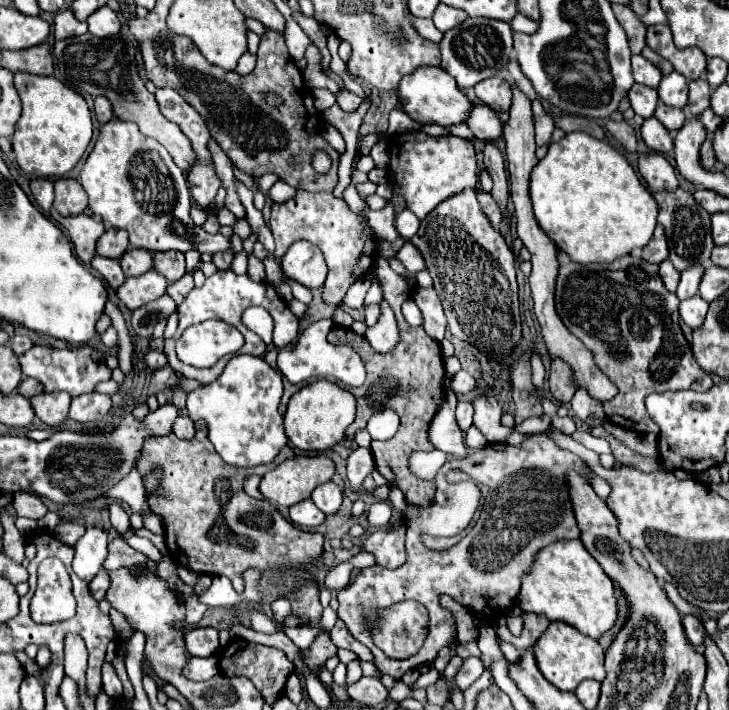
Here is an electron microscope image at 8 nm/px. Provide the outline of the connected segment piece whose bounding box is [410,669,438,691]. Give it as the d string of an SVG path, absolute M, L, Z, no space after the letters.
M430 669L428 673L422 673L422 675L418 677L418 681L414 683L414 687L410 687L410 689L412 689L412 691L416 691L416 689L426 689L426 687L432 685L436 679L438 679L438 671L436 671L436 669Z

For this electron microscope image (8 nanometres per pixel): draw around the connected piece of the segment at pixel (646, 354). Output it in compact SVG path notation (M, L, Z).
M558 251L560 273L556 281L556 311L564 325L578 337L584 339L586 347L596 353L596 365L618 385L618 395L608 401L604 407L606 417L616 423L624 425L638 433L658 433L658 425L650 419L644 399L654 391L708 391L712 387L712 379L694 359L694 353L680 329L680 315L678 303L680 299L670 293L660 275L658 265L648 263L634 255L624 255L612 263L574 263L564 251Z

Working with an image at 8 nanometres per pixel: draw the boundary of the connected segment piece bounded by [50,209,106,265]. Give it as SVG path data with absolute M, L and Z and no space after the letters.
M52 209L50 213L70 235L72 243L74 243L74 249L76 249L76 255L80 257L82 263L90 263L92 257L96 255L96 241L98 237L106 231L104 229L104 223L98 219L98 217L92 217L92 215L74 215L74 217L62 217L60 213L56 213Z

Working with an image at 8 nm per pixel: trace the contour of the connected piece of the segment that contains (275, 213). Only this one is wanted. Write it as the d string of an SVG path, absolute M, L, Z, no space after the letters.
M298 189L296 197L282 203L282 205L272 205L272 213L270 213L270 221L268 221L272 235L274 235L274 243L276 243L276 259L280 259L288 247L298 241L298 239L306 239L314 245L320 247L320 251L324 253L324 259L328 263L328 277L326 283L322 285L322 299L324 303L336 307L334 311L334 323L342 325L342 327L350 327L354 323L354 319L340 309L342 299L346 295L346 291L350 289L352 283L356 283L366 271L372 269L374 263L374 255L376 255L376 237L374 235L366 235L366 221L352 213L346 205L344 199L336 199L330 191L326 193L308 193L304 189Z

